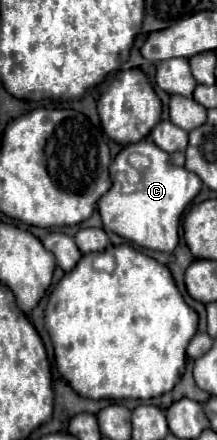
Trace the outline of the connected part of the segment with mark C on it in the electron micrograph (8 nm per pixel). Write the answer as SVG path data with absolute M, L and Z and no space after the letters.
M149 138L129 144L123 148L121 154L115 156L113 164L111 164L111 188L105 196L101 196L99 200L99 214L103 220L103 228L115 232L117 236L141 246L141 248L149 248L149 250L157 250L157 252L173 252L177 242L179 242L179 224L181 224L181 216L185 212L185 208L191 204L191 200L199 194L201 190L201 180L179 166L171 164L171 156L167 152L163 152L161 148L157 148Z

